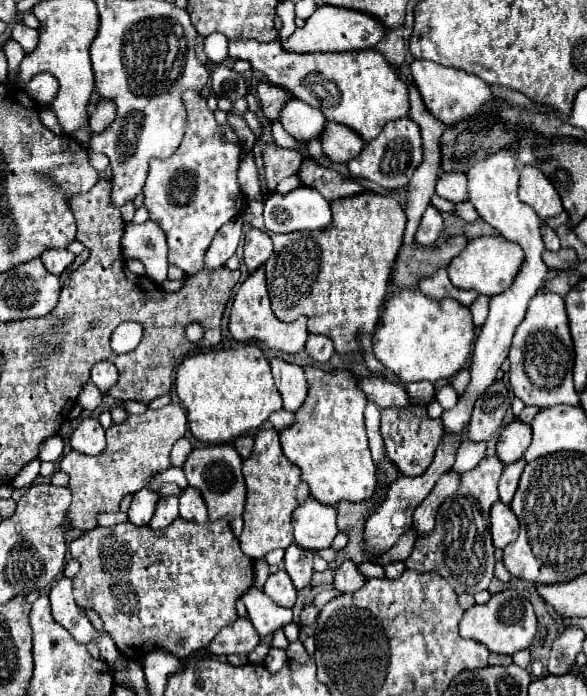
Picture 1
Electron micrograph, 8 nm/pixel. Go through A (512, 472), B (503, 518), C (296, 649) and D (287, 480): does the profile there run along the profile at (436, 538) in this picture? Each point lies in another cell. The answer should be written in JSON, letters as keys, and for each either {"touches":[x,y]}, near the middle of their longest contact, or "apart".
{"A":{"touches":[497,483]},"B":{"touches":[490,525]},"C":"apart","D":"apart"}

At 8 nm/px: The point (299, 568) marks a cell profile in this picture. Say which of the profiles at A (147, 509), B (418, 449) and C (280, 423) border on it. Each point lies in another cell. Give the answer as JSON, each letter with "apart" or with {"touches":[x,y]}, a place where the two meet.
{"A":"apart","B":"apart","C":"apart"}

